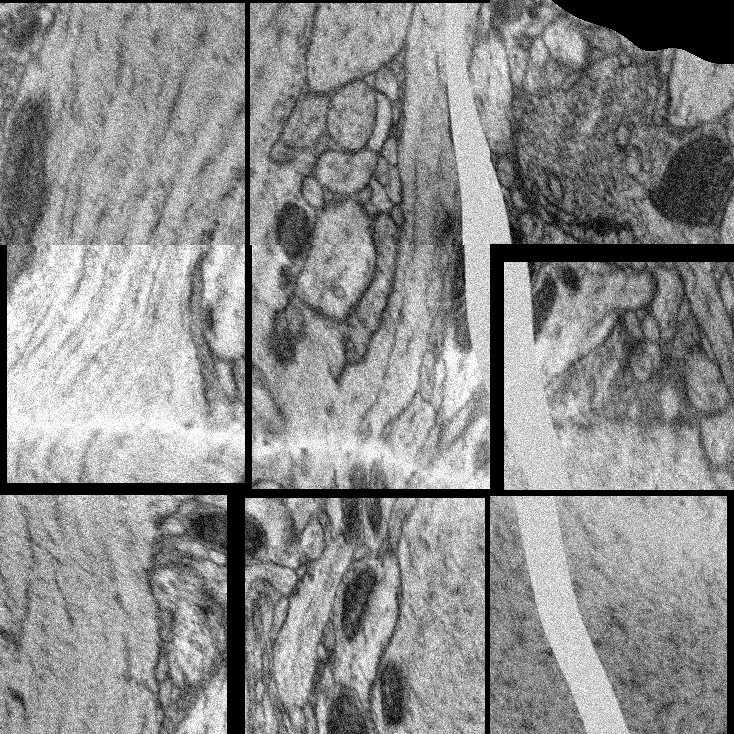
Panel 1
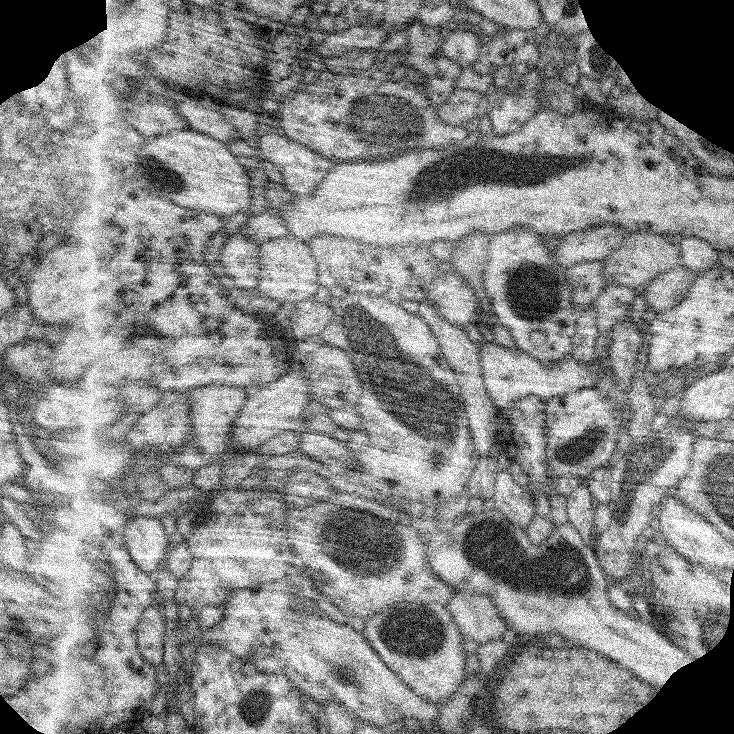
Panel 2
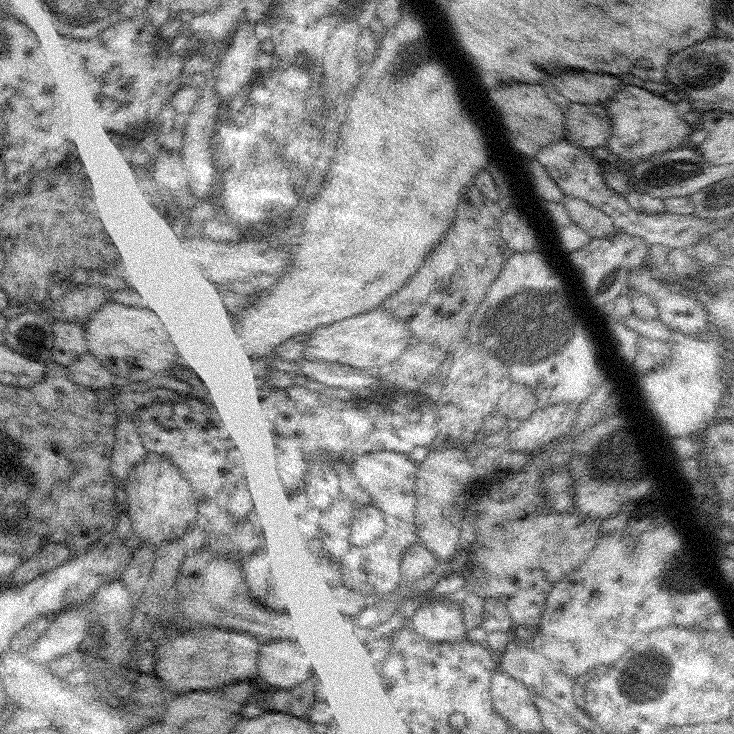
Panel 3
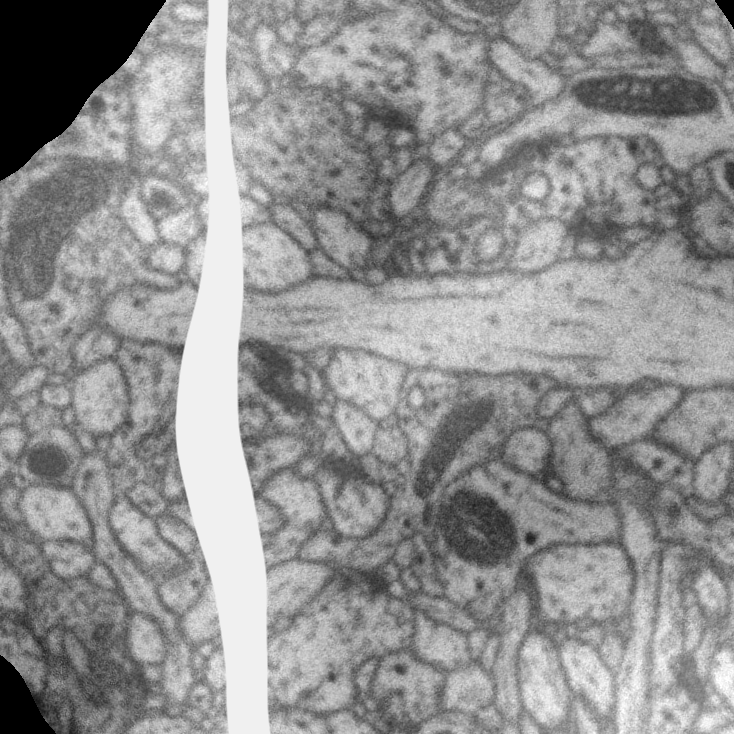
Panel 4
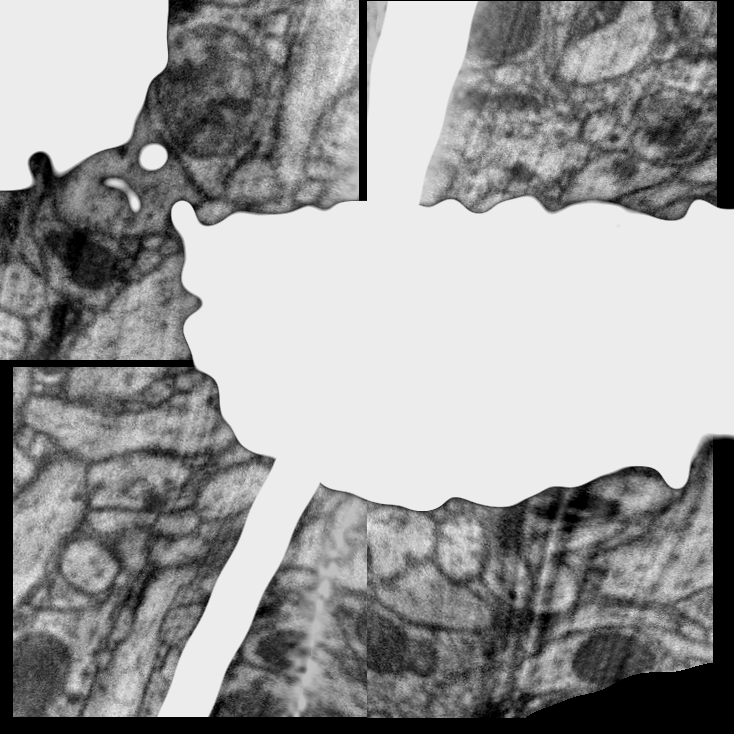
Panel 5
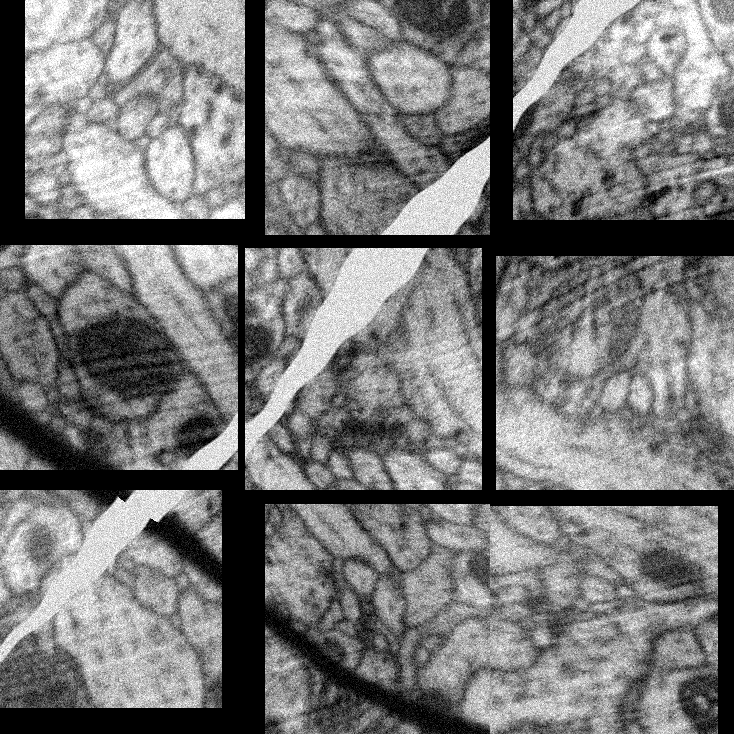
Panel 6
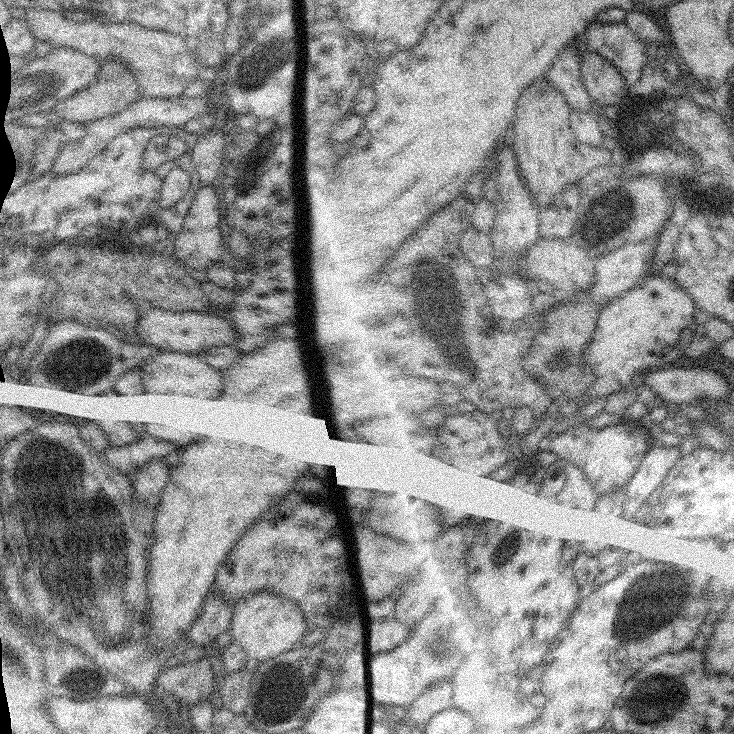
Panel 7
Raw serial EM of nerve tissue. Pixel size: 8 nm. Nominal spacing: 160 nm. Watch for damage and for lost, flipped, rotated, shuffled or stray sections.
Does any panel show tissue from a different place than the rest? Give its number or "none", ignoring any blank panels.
1

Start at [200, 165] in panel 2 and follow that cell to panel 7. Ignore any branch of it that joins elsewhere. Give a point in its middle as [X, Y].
[181, 381]

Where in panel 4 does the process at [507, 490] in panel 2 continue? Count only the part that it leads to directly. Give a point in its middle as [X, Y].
[585, 673]

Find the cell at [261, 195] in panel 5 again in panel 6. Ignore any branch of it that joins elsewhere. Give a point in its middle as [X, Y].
[522, 364]

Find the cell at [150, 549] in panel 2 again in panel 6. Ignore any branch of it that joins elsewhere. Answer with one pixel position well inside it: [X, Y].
[25, 342]

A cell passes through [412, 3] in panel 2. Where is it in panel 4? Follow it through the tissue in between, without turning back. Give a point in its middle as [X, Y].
[531, 26]

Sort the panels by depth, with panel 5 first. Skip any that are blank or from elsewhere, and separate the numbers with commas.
5, 6, 7, 4, 3, 2

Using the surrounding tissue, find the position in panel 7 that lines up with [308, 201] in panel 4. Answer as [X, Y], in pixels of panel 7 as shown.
[162, 323]

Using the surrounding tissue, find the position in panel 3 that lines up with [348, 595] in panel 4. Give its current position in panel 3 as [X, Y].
[481, 483]

